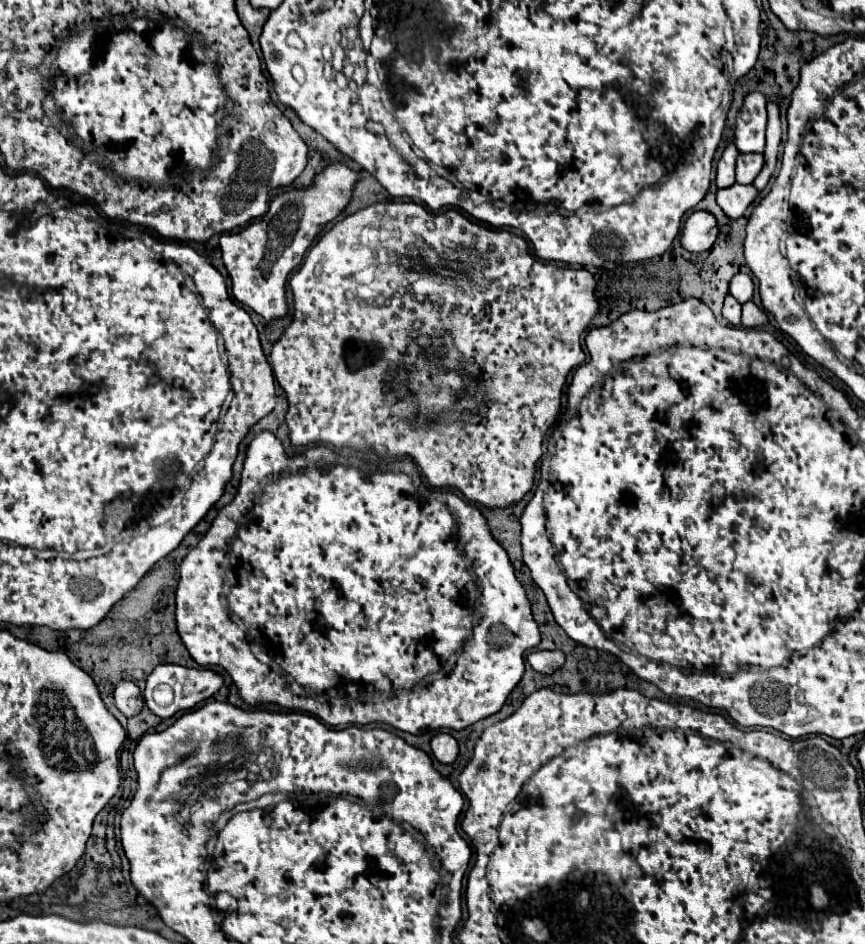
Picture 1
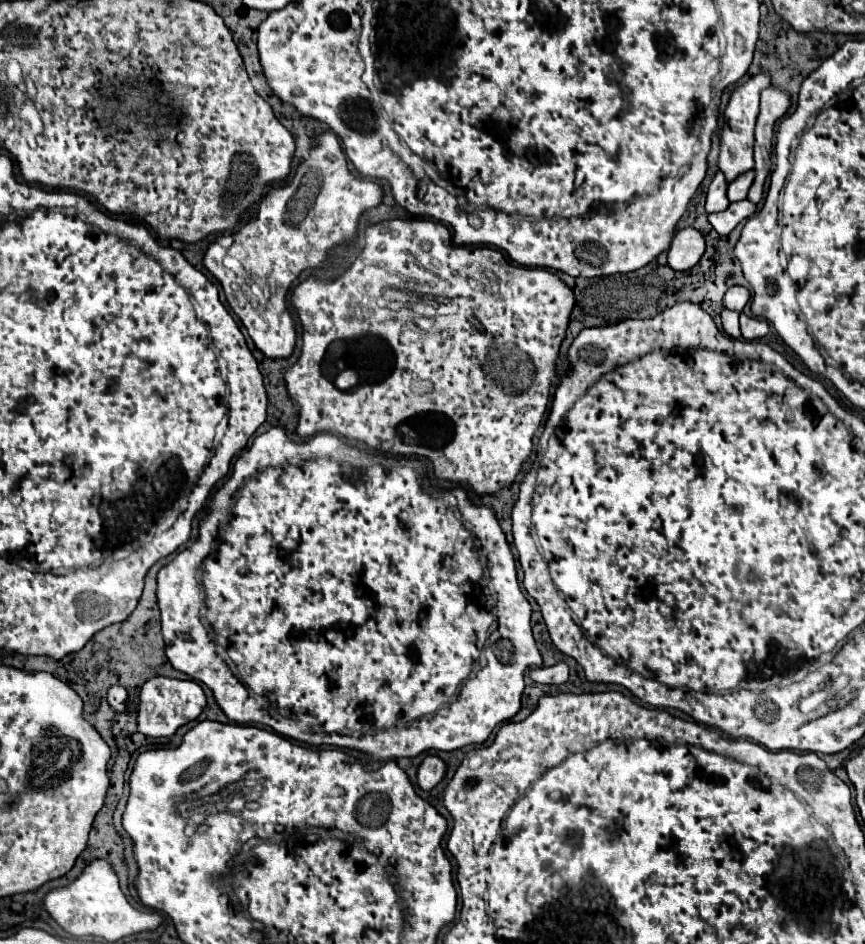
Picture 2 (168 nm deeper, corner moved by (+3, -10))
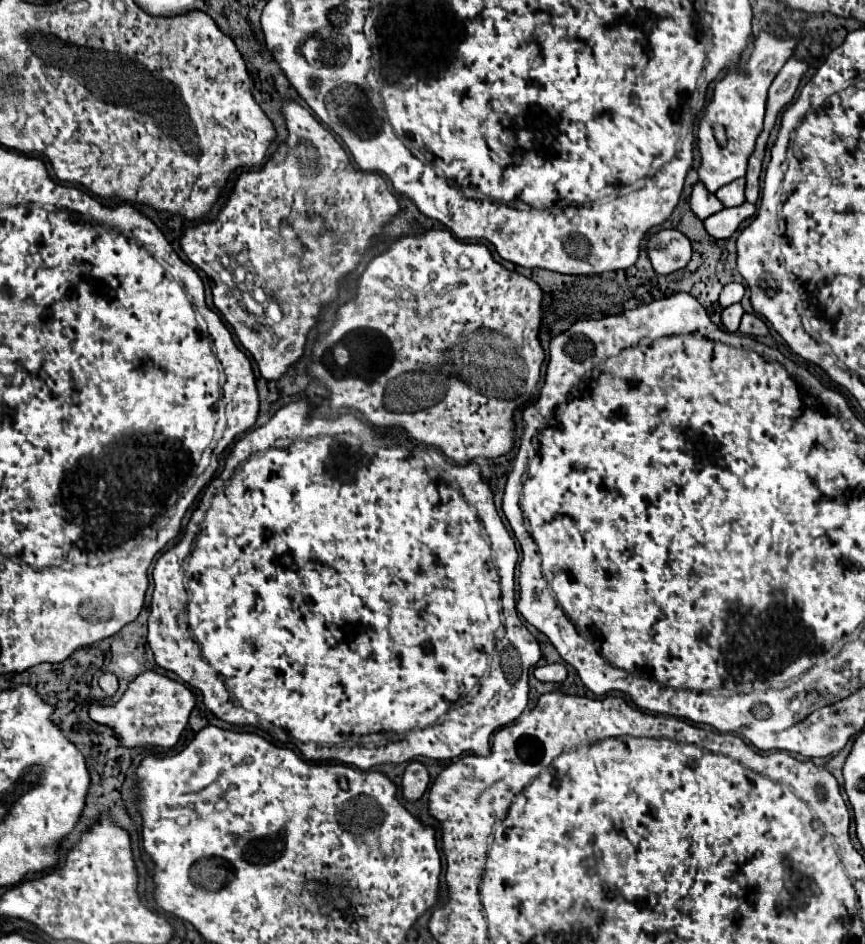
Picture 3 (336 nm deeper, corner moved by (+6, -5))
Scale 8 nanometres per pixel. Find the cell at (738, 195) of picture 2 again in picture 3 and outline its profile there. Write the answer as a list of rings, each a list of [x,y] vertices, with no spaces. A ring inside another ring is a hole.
[[[735,179],[729,185],[723,185],[715,197],[723,203],[723,207],[737,207],[741,203],[745,203],[745,179]]]

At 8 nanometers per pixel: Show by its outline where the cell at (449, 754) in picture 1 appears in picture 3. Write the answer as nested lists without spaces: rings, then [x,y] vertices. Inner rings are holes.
[[[409,763],[405,773],[403,773],[403,781],[401,781],[401,793],[405,801],[417,801],[425,789],[429,785],[429,773],[425,769],[423,763]]]

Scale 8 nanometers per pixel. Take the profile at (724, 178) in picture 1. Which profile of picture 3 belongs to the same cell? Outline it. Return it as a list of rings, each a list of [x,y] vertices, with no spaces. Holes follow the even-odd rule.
[[[697,183],[693,187],[693,193],[691,193],[691,211],[695,213],[695,217],[699,221],[705,221],[707,217],[719,213],[721,209],[723,209],[721,201],[713,193],[709,193],[701,183]]]

